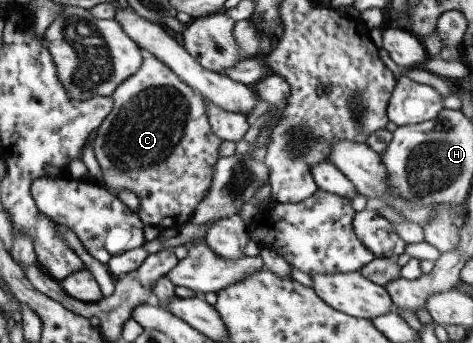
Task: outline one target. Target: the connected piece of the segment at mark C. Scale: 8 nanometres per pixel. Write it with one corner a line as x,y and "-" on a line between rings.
141,51
144,62
140,70
121,82
111,94
113,109
91,140
96,160
103,172
105,189
115,195
121,190
131,190
138,197
137,213
144,224
178,230
191,220
194,209
212,186
213,168
220,158
218,148
223,140
212,132
205,98
151,52

